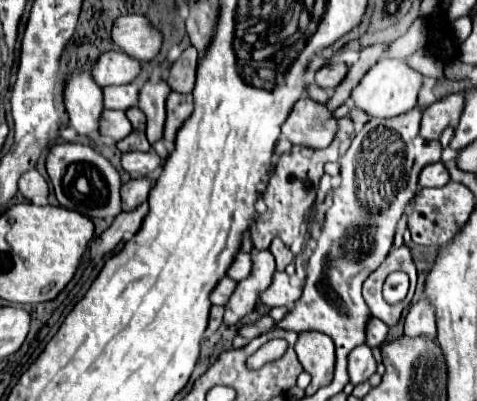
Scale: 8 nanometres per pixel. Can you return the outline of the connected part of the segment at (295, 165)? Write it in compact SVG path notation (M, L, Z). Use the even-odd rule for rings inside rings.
M341 118L337 124L339 124L339 128L335 134L335 140L327 148L315 150L315 148L307 148L307 146L291 146L289 152L279 156L275 170L273 170L273 176L269 178L267 190L263 194L263 200L267 204L267 212L261 218L257 218L255 226L251 228L251 240L253 240L253 246L257 250L269 248L271 240L277 236L285 242L285 246L291 246L299 238L301 224L305 222L305 214L315 202L317 186L319 186L321 176L323 176L323 166L327 162L337 162L341 140L349 138L353 132L353 124L349 118Z

